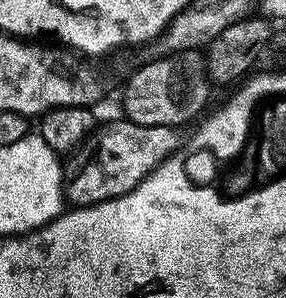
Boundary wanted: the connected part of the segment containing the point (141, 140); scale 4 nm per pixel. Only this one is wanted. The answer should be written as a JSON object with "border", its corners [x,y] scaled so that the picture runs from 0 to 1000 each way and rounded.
{"border":[[[441,396],[350,413],[318,453],[262,500],[241,587],[227,604],[227,671],[238,688],[294,698],[315,685],[350,685],[413,658],[451,651],[528,574],[629,493],[626,443],[591,423],[493,423]]]}

